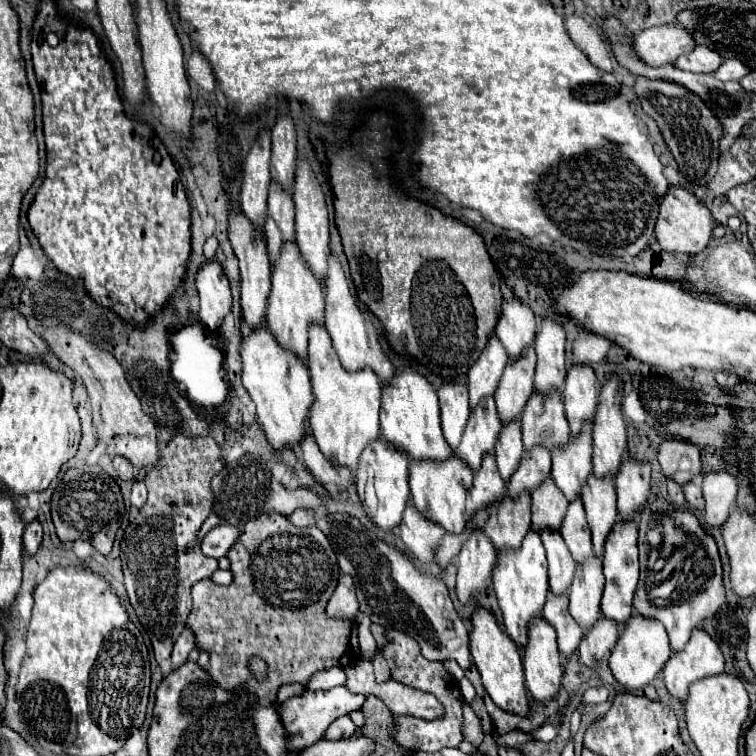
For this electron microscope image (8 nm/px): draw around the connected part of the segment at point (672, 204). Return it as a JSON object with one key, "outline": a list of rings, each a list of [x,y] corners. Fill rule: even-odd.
{"outline":[[[671,187],[659,207],[659,217],[655,223],[655,237],[663,251],[693,257],[709,245],[713,227],[715,227],[715,221],[705,203],[701,203],[691,191],[683,187]]]}

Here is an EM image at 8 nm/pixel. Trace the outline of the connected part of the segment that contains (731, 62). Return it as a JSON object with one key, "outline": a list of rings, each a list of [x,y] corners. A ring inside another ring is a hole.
{"outline":[[[727,59],[713,75],[715,75],[717,79],[721,79],[721,81],[737,81],[737,79],[745,77],[747,73],[749,73],[747,65],[743,65],[743,63],[737,61],[737,59]]]}

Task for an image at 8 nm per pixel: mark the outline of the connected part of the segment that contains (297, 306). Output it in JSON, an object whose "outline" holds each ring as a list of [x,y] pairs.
{"outline":[[[285,241],[279,259],[271,265],[271,293],[267,299],[267,323],[273,329],[277,341],[295,351],[299,357],[307,357],[307,327],[309,321],[323,321],[323,287],[311,273],[307,261],[303,261],[297,241]]]}

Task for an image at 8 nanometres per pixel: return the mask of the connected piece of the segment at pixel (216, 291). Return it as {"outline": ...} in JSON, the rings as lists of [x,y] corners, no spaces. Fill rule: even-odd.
{"outline":[[[215,259],[205,261],[195,277],[195,287],[199,295],[199,317],[207,329],[219,329],[227,311],[231,309],[229,281],[223,273],[221,263]]]}

